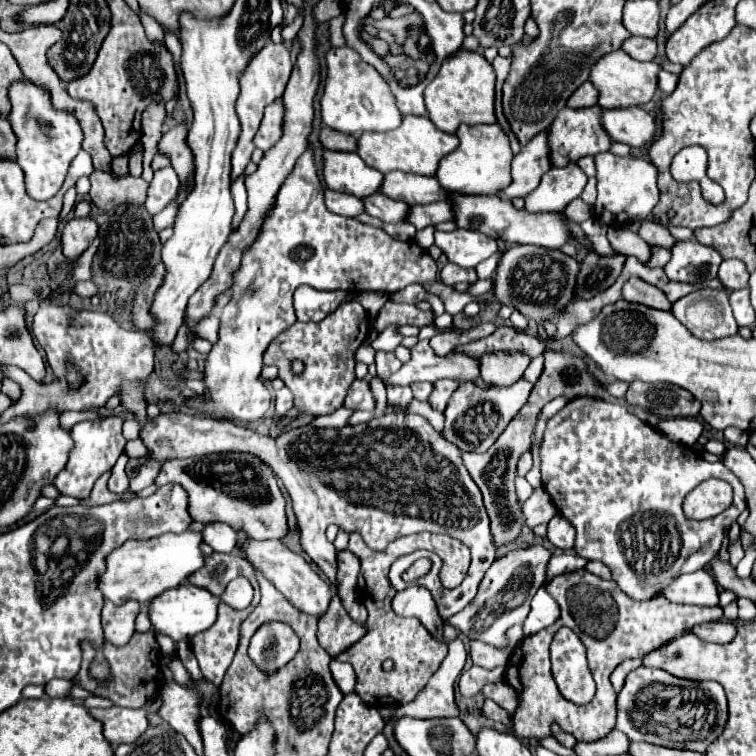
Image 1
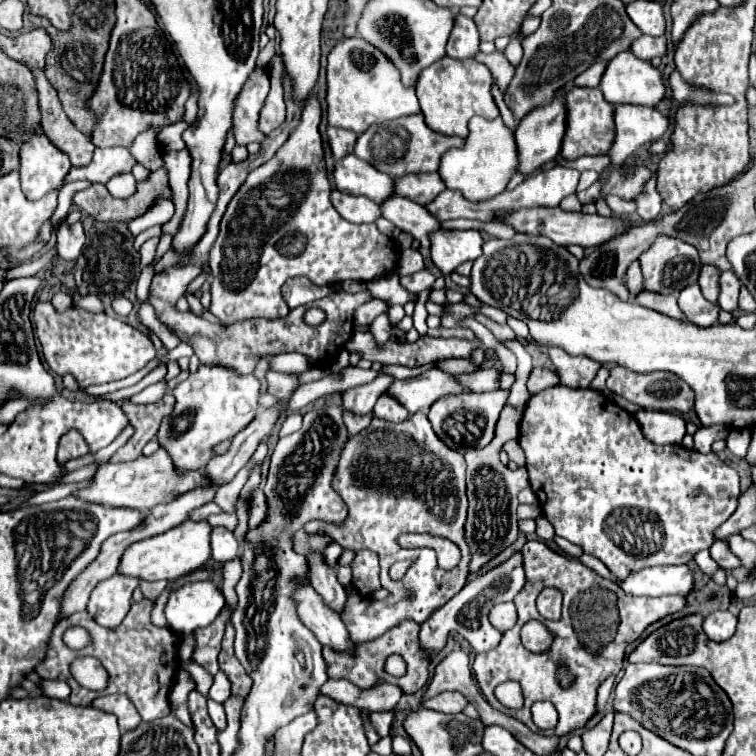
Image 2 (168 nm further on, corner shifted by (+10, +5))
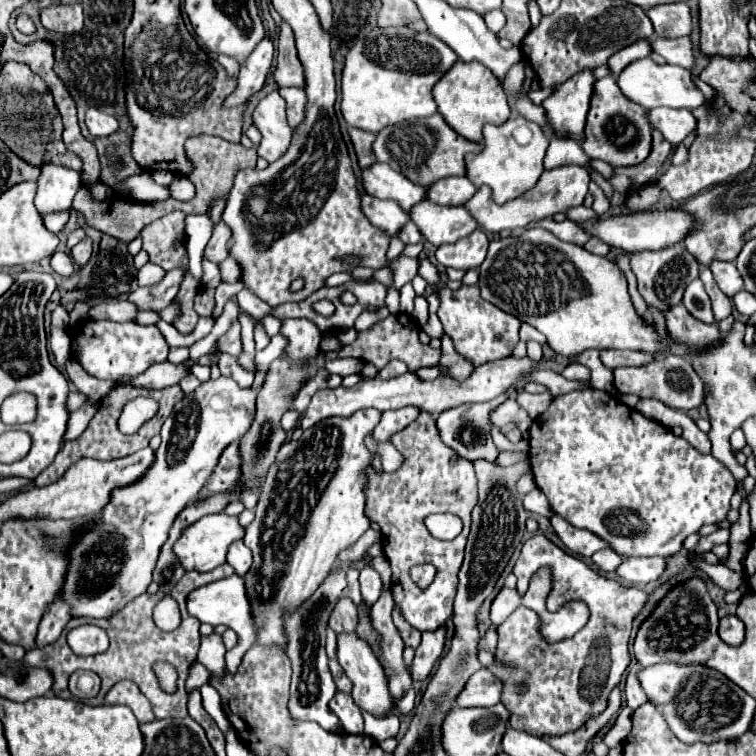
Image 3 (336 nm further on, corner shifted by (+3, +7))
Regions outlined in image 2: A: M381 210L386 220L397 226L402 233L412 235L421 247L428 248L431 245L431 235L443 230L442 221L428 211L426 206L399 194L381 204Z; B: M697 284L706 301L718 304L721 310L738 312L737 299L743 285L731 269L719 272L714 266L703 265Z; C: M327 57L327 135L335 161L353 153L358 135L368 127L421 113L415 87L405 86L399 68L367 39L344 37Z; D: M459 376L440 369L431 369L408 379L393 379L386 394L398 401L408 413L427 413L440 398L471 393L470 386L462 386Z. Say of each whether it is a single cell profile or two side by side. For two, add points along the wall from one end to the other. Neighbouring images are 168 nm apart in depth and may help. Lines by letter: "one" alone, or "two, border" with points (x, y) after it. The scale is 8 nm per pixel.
A: one
B: two, border (720, 272), (717, 279), (717, 303)
C: two, border (329, 126), (352, 129), (358, 134)
D: one

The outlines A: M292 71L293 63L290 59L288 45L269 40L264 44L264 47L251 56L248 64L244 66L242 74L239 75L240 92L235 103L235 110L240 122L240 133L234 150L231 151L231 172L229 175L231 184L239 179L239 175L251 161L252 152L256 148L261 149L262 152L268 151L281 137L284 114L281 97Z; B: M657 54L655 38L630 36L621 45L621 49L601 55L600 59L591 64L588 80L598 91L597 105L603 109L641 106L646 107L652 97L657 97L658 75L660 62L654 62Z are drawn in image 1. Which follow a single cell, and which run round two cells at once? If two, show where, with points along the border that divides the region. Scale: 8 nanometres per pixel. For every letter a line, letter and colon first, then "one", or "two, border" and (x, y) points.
A: two, border (280, 99), (275, 99), (263, 111), (261, 121), (252, 138), (252, 143), (256, 147)
B: two, border (621, 47), (633, 58), (653, 61)

